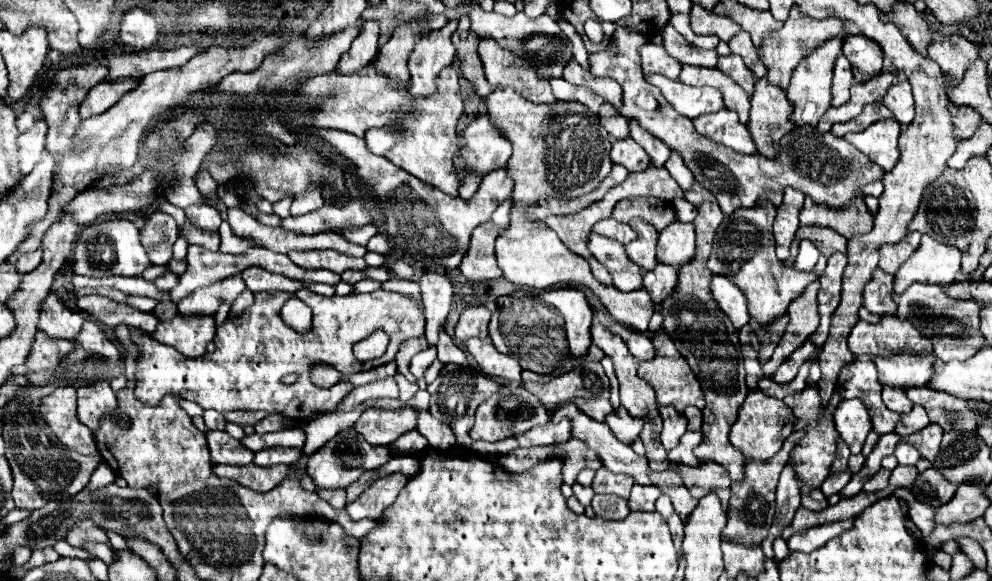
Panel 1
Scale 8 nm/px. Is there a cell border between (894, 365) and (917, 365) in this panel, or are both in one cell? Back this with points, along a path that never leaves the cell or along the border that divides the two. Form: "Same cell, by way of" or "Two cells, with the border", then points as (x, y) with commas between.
Same cell, by way of (904, 371)

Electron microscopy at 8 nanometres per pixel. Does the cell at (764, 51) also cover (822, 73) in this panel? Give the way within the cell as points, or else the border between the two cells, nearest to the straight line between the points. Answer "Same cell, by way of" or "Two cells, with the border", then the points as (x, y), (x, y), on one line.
Two cells, with the border (786, 91), (789, 88), (795, 66), (798, 66), (803, 58), (814, 52), (815, 48), (822, 46), (827, 40), (836, 36)

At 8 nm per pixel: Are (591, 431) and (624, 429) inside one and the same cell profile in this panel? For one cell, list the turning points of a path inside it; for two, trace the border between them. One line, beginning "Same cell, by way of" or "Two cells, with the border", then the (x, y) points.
Two cells, with the border (604, 423), (608, 424), (608, 427), (611, 428), (611, 430), (615, 433), (615, 436), (624, 445), (631, 447), (639, 456), (644, 457)

